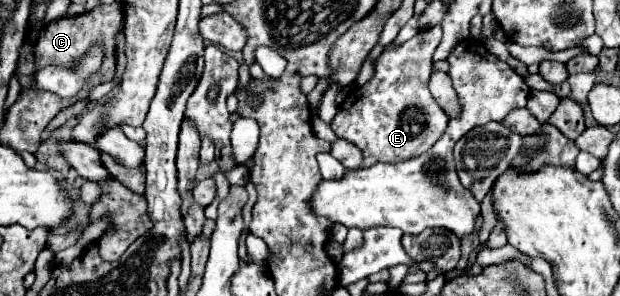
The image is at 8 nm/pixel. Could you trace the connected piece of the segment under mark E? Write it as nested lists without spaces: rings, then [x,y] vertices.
[[[433,26],[433,28],[425,28],[419,30],[419,34],[411,40],[407,40],[405,44],[393,48],[385,48],[385,52],[377,58],[377,74],[373,76],[373,80],[369,84],[365,84],[363,88],[355,88],[353,94],[349,94],[345,98],[345,102],[339,106],[331,128],[333,132],[355,144],[361,152],[363,152],[363,162],[359,168],[369,168],[377,162],[403,162],[403,160],[411,160],[417,158],[421,154],[425,154],[445,132],[447,128],[447,116],[445,112],[437,106],[437,102],[433,102],[433,96],[429,94],[429,78],[431,78],[431,56],[435,52],[435,48],[441,42],[441,26]]]

